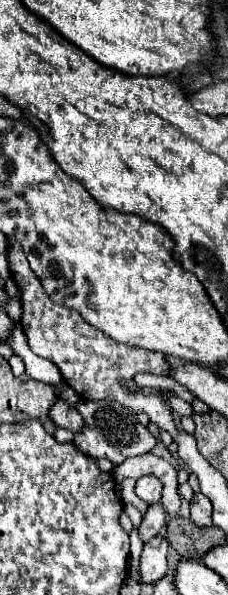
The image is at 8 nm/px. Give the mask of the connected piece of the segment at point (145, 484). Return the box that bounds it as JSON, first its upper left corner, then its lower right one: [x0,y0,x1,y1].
[135,477,161,505]

